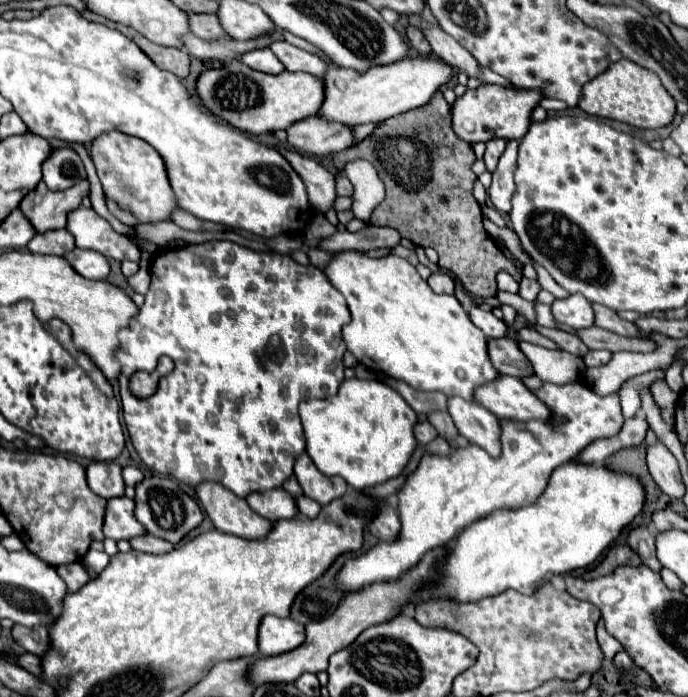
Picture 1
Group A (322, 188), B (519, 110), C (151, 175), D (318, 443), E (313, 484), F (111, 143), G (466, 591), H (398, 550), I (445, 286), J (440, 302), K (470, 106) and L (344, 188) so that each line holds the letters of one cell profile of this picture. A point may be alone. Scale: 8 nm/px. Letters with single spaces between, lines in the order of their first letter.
A
B K
C F
D
E
G
H
I
J
L

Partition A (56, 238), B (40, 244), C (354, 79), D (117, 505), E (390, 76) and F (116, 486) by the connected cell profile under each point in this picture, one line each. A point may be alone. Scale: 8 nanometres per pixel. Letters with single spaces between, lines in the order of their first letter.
A B
C E
D
F

